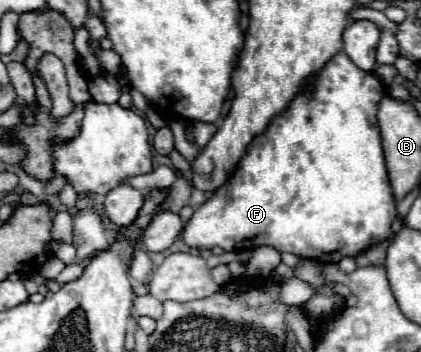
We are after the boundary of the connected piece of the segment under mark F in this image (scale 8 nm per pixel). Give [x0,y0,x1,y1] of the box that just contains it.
[183,53,397,263]

